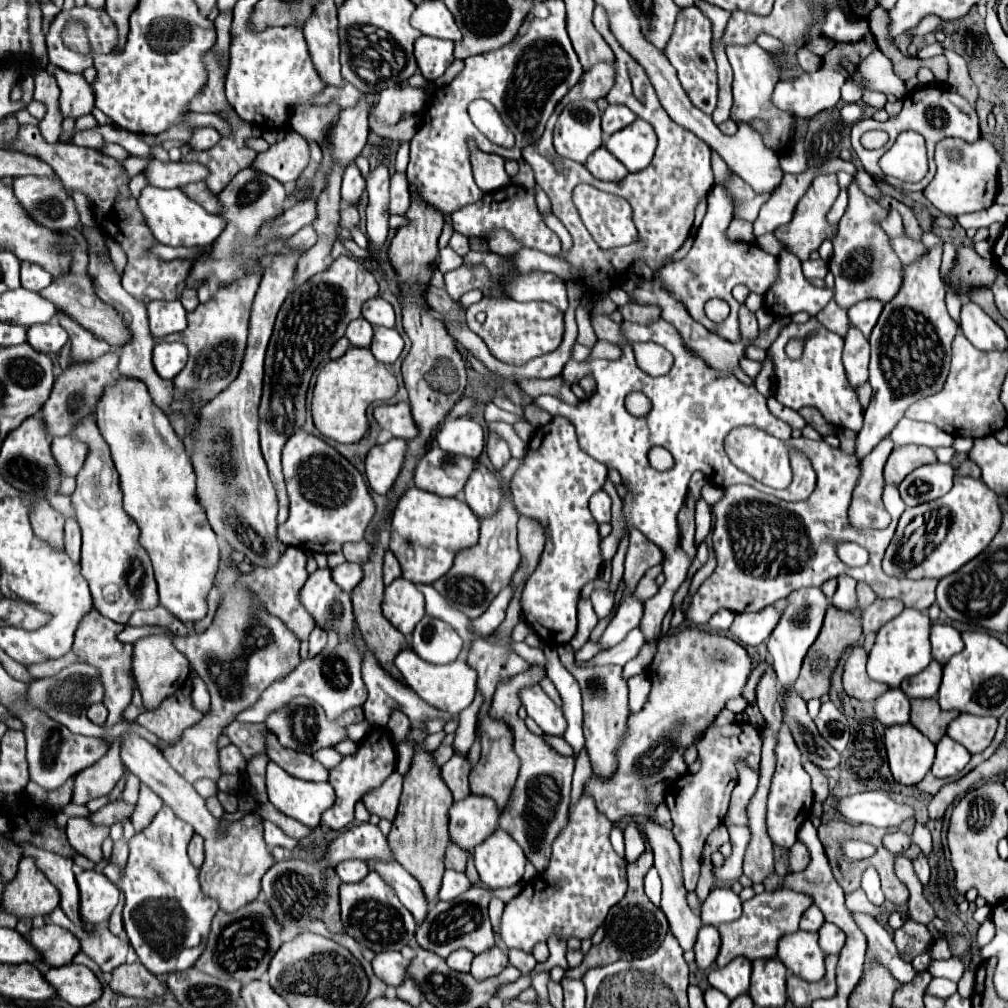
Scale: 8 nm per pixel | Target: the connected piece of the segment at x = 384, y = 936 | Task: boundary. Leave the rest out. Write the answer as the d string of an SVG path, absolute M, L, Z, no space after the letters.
M371 871L363 881L351 885L339 885L339 899L341 899L341 919L343 929L355 941L365 945L367 949L379 951L401 951L415 935L415 919L393 893L393 889L375 873Z

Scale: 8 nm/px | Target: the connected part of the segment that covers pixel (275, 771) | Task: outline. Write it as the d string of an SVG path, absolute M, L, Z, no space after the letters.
M273 761L267 765L267 795L283 815L299 823L319 825L321 813L335 803L335 791L327 781L311 783L291 777Z

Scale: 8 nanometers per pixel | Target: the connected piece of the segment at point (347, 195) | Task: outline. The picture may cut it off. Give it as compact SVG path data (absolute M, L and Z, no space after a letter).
M351 163L345 173L343 173L343 187L341 187L341 197L343 201L347 201L349 205L355 205L361 197L361 193L365 191L365 179L359 171L359 167L355 163Z

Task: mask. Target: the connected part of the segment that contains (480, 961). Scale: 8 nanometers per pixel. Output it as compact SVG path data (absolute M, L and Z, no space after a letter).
M493 947L489 951L483 951L483 953L475 955L473 965L471 965L471 975L475 979L481 979L483 981L483 979L495 977L505 967L507 967L507 955L499 947Z

